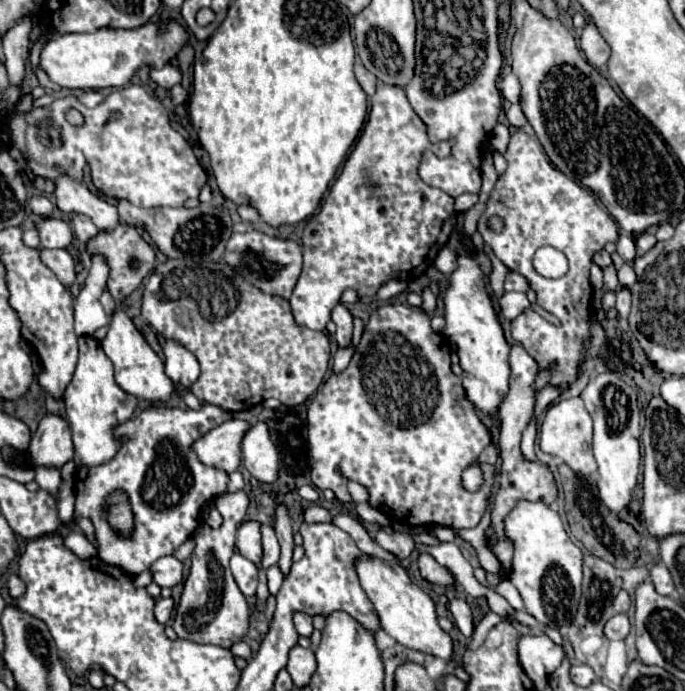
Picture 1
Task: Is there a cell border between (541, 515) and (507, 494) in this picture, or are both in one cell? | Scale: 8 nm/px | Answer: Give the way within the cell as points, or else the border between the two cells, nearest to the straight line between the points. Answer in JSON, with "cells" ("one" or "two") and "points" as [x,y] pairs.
{"cells":"two","points":[[509,570],[511,570],[513,563],[514,542],[506,535],[505,518],[523,500],[531,502],[542,501],[542,503],[550,506]]}

